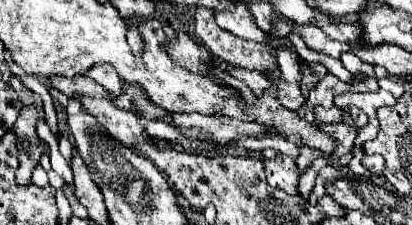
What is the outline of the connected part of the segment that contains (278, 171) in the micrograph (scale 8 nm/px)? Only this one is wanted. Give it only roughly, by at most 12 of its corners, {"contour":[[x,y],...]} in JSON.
{"contour":[[278,153],[262,159],[268,185],[296,195],[294,159]]}

